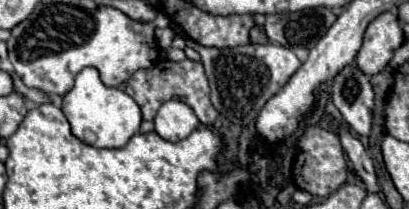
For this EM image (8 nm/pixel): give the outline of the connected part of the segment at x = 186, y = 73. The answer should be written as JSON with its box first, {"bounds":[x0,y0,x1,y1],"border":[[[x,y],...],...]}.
{"bounds":[126,59,218,125],"border":[[[184,59],[180,63],[160,61],[160,63],[156,63],[150,69],[136,71],[126,81],[126,93],[140,105],[142,117],[146,121],[152,121],[154,115],[156,115],[156,111],[160,109],[160,105],[166,103],[166,101],[170,101],[170,99],[180,99],[186,105],[190,105],[202,125],[210,125],[218,117],[218,111],[210,103],[210,87],[208,87],[208,79],[204,75],[204,67],[202,67],[202,63],[194,63],[190,59]]]}

